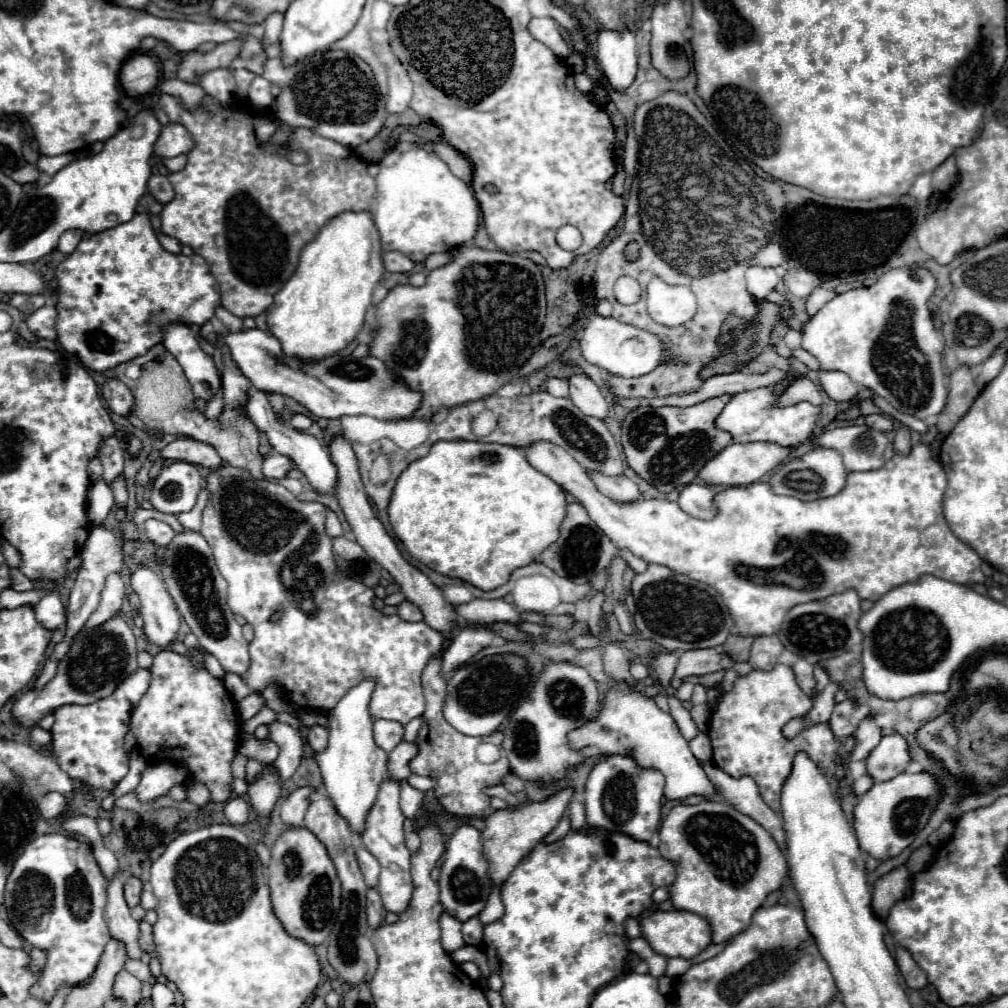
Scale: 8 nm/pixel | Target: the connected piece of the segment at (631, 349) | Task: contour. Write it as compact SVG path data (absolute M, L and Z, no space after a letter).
M594 315L580 333L580 347L586 361L618 377L642 377L656 367L656 337L638 327L618 323L612 317Z

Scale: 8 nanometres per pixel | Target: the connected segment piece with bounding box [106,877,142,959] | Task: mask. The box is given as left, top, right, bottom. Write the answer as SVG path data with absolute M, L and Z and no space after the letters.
M114 877L108 885L108 903L106 903L106 923L110 929L110 937L118 939L126 947L126 955L130 959L138 959L142 949L138 945L138 921L132 919L130 907L124 901L122 879Z

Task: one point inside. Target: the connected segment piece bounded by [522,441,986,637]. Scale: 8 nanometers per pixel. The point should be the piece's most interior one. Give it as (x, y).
(764, 553)

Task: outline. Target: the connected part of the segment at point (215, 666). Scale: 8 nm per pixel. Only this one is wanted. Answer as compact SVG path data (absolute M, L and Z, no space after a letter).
M191 649L194 654L202 654L205 658L205 665L209 673L216 678L223 678L226 674L219 661L210 653L203 652L199 649Z

